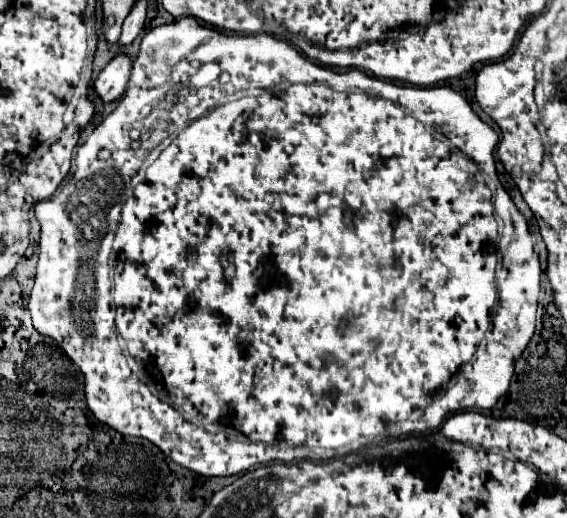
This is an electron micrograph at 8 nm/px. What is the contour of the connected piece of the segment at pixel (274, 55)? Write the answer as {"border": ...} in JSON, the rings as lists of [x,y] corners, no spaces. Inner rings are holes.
{"border":[[[175,17],[175,23],[171,21],[169,25],[155,27],[143,37],[139,55],[131,69],[131,79],[117,109],[107,115],[79,147],[75,159],[77,169],[69,181],[61,185],[59,193],[35,205],[35,215],[41,223],[41,249],[35,285],[29,297],[33,327],[41,335],[55,339],[55,343],[83,371],[85,397],[95,419],[113,427],[121,435],[151,441],[175,463],[199,475],[227,477],[273,459],[289,463],[293,459],[341,457],[375,441],[375,437],[427,431],[439,427],[451,413],[495,407],[499,397],[509,389],[515,361],[533,337],[541,290],[539,251],[525,217],[519,213],[509,193],[499,183],[498,173],[495,173],[493,149],[499,139],[495,129],[481,121],[467,99],[451,87],[395,85],[365,75],[359,69],[337,75],[335,69],[305,59],[295,47],[281,41],[276,32],[247,35],[221,29],[203,19],[181,18]],[[191,59],[209,63],[196,65],[196,73],[194,69],[191,75],[191,72],[185,73]],[[179,77],[180,82],[175,85]],[[173,85],[199,91],[202,87],[217,87],[230,96],[222,98],[224,102],[221,101],[219,107],[214,106],[213,111],[209,109],[205,115],[195,119],[195,123],[183,129],[179,137],[171,141],[171,147],[159,151],[153,161],[143,159],[143,155],[135,157],[135,151],[127,147],[127,127],[133,127],[131,123],[135,123],[139,115],[135,113],[135,91],[147,93],[159,87],[159,95],[165,95]],[[205,131],[217,131],[213,141],[209,141]],[[453,159],[463,159],[459,171]],[[131,369],[143,383],[131,375]]]}

